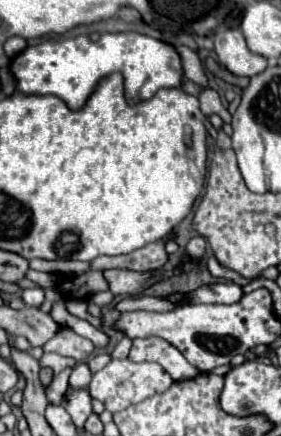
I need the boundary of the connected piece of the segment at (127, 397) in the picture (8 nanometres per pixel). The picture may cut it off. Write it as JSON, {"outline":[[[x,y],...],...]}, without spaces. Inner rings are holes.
{"outline":[[[114,359],[104,369],[94,373],[94,377],[88,385],[88,391],[94,399],[102,401],[108,411],[116,413],[116,411],[122,411],[134,403],[144,401],[150,395],[164,393],[172,383],[174,383],[172,377],[158,363],[134,363],[130,359],[120,359],[120,361]]]}

